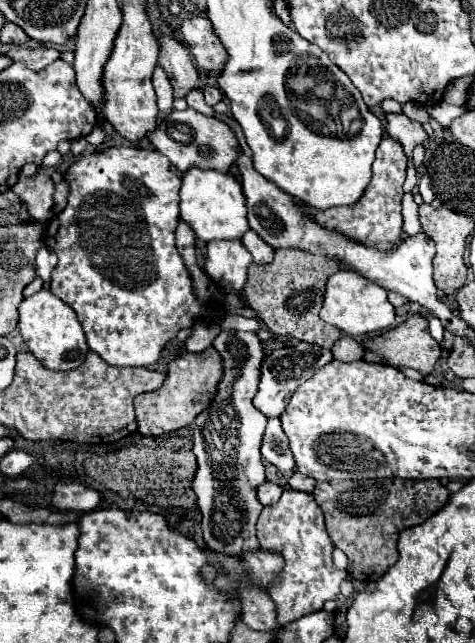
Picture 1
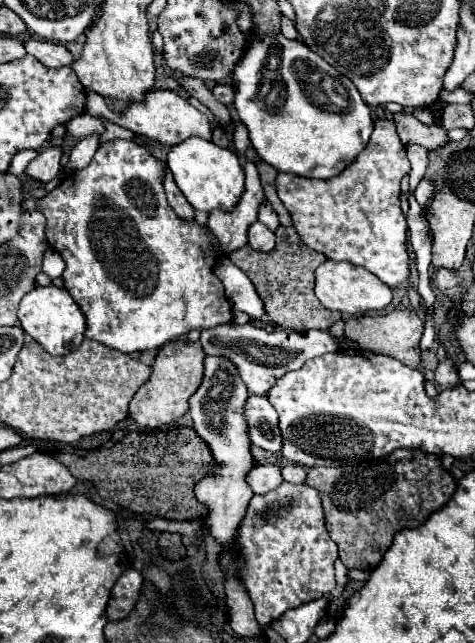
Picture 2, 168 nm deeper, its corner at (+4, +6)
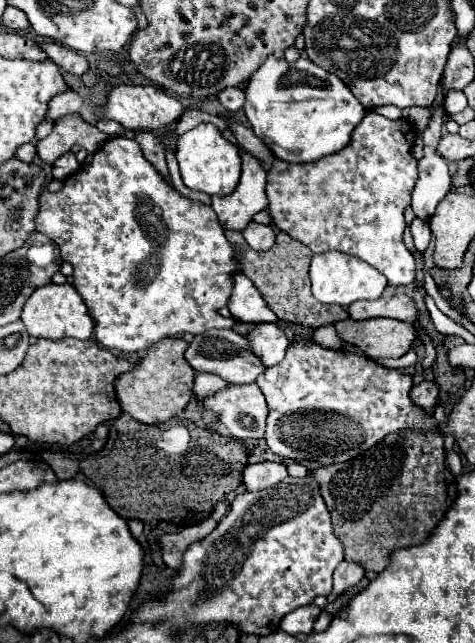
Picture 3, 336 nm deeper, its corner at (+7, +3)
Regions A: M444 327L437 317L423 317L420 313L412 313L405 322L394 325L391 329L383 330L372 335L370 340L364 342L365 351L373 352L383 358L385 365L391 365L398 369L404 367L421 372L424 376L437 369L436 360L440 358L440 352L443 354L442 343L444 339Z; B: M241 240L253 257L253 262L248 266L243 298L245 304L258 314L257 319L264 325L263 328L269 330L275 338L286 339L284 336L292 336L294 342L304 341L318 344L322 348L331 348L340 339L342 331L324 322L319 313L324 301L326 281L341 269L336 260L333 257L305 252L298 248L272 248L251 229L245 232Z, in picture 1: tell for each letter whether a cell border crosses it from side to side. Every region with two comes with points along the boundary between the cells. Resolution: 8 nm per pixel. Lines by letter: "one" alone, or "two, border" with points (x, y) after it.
A: two, border (427, 319), (429, 333), (441, 344)
B: two, border (275, 249), (274, 256), (268, 263), (253, 262)

